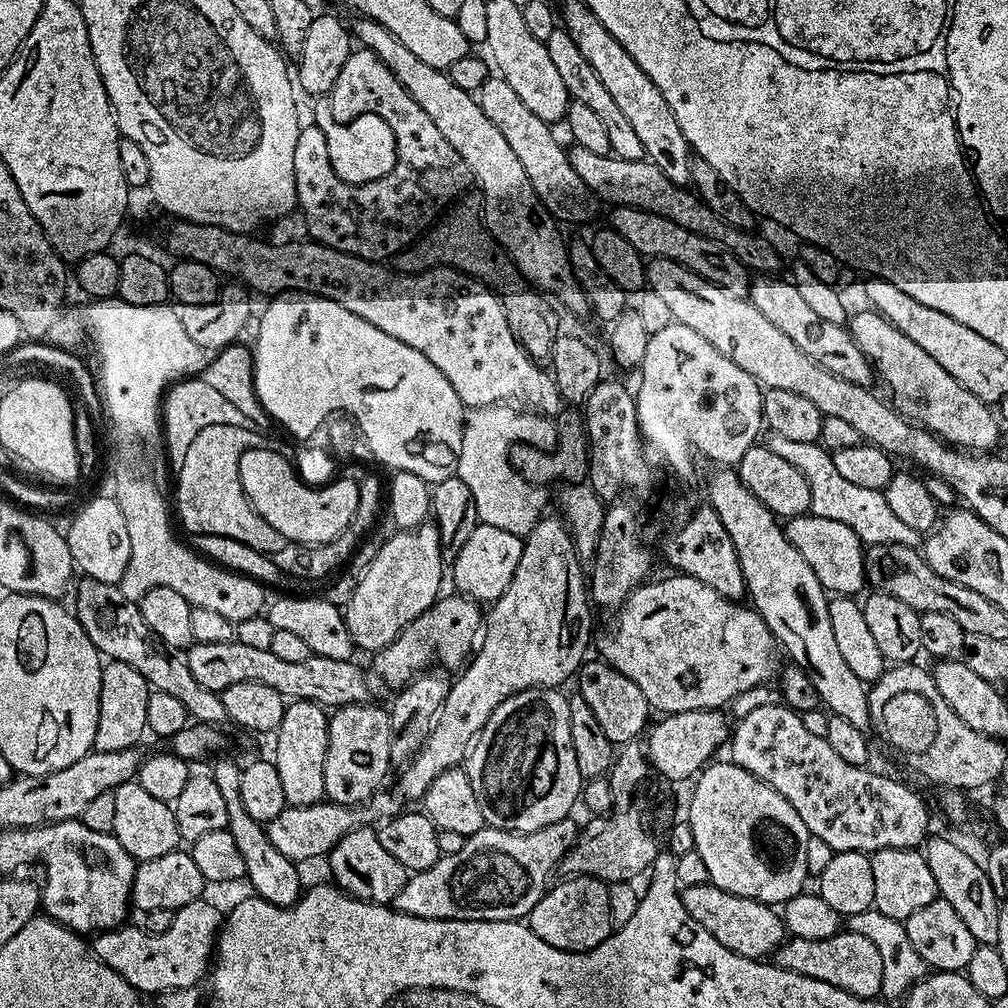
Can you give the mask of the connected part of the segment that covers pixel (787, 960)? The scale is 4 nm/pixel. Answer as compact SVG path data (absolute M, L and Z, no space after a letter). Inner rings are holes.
M841 930L830 938L798 938L785 939L777 946L774 962L780 968L790 970L794 974L802 974L806 978L818 978L818 982L830 982L830 986L838 986L838 990L846 990L858 998L871 1000L881 995L882 986L882 954L863 934Z

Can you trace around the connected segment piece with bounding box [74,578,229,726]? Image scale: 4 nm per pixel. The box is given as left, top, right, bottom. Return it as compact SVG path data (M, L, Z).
M87 578L75 581L74 596L75 592L76 621L82 626L82 630L86 630L90 642L94 642L101 657L132 666L134 670L138 670L138 674L142 674L149 689L174 694L174 698L178 698L178 702L186 706L189 717L195 723L222 726L229 721L219 693L201 686L194 678L194 674L190 674L187 659L179 651L169 648L167 644L162 644L156 639L150 626L146 626L137 601L128 600L117 585Z

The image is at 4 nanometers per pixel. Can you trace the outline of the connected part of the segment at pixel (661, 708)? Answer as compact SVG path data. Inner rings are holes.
M671 575L665 580L645 582L628 593L618 612L616 629L595 637L595 647L596 644L600 647L599 655L626 674L626 678L642 690L649 709L656 711L657 708L660 714L703 708L720 710L731 705L746 690L768 684L771 676L777 675L778 645L756 609L751 606L743 608L743 603L727 600L718 594L718 590L706 586L706 582L698 582L698 578Z

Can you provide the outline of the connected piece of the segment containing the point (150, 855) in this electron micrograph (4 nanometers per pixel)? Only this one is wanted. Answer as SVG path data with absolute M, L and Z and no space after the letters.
M139 779L122 782L112 792L115 801L114 826L112 835L122 842L122 846L137 862L162 858L162 854L170 854L181 847L182 841L176 810L172 804L162 802L162 798L154 798L139 782Z

